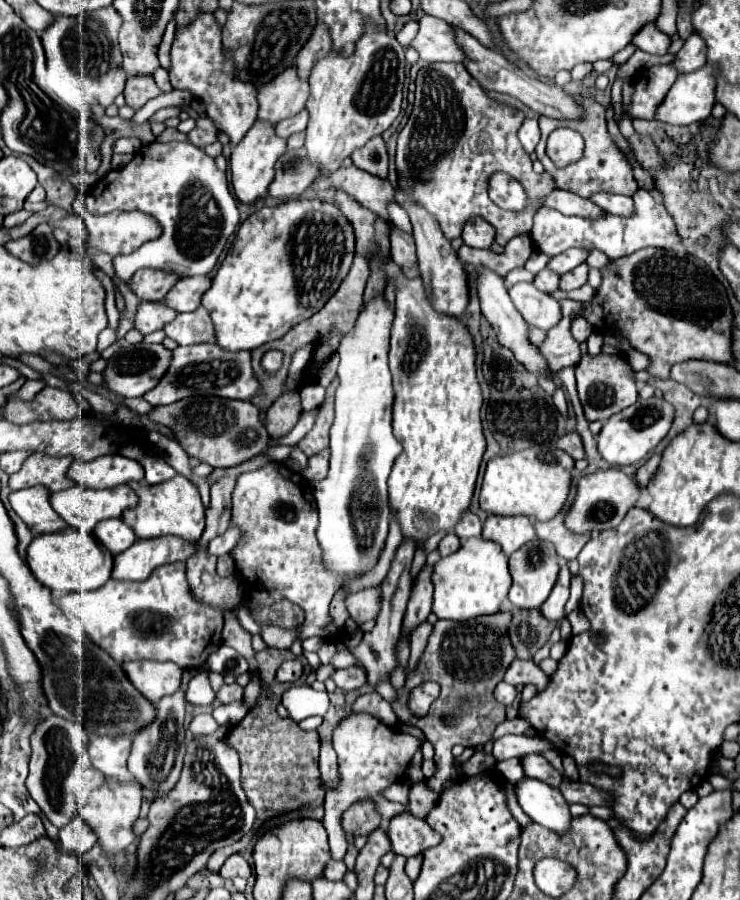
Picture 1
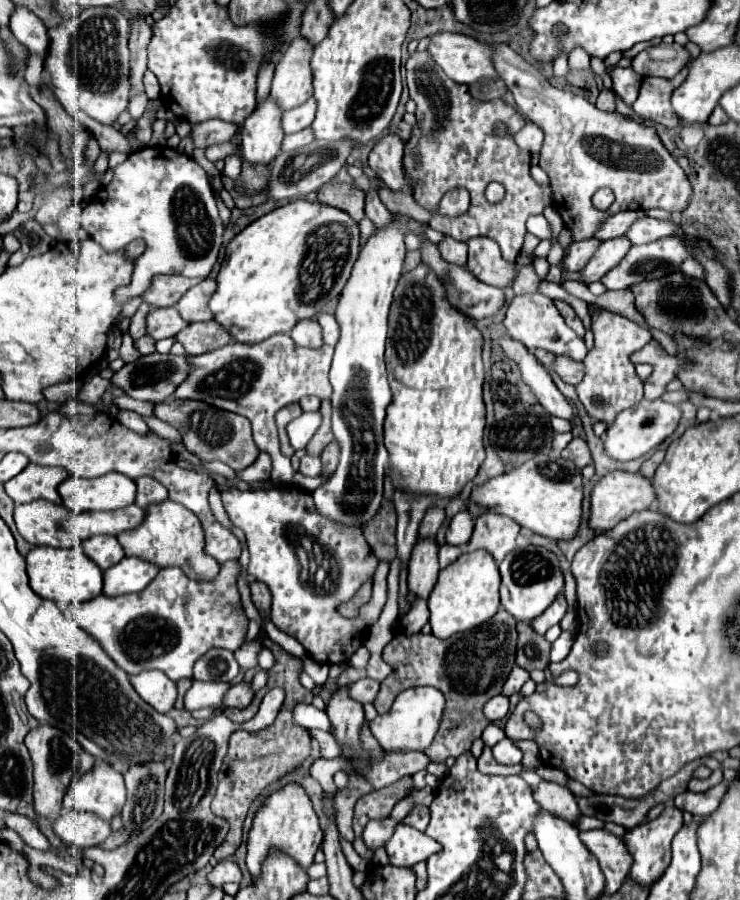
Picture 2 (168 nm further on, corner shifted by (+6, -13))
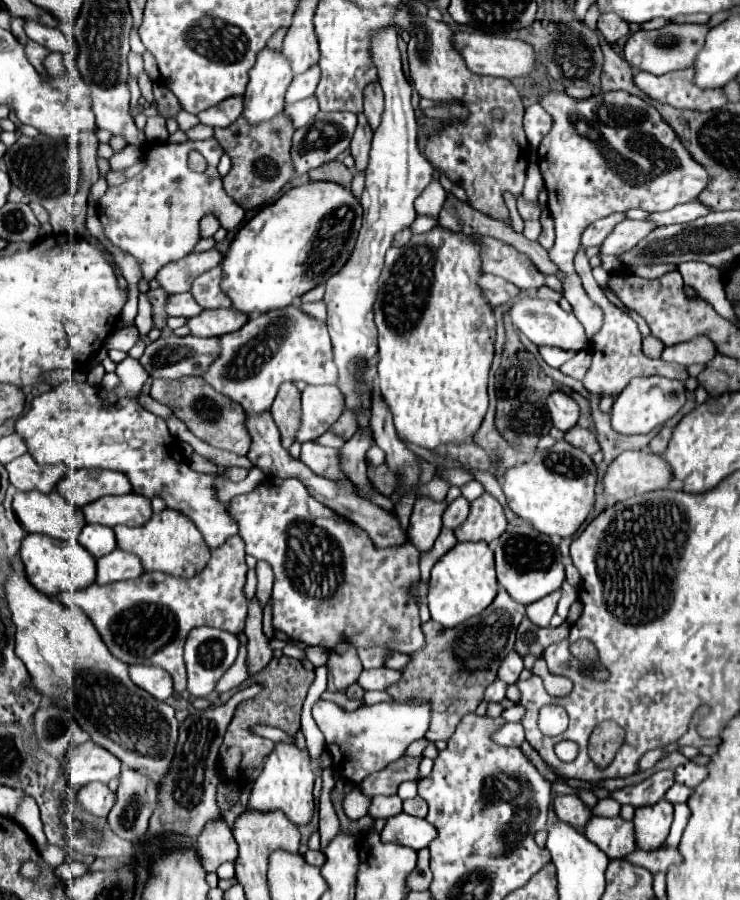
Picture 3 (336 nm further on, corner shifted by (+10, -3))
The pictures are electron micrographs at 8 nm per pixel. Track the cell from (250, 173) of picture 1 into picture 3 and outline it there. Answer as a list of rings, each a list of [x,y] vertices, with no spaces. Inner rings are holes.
[[[262,49],[244,93],[242,117],[248,125],[272,121],[284,111],[284,93],[292,81],[292,71],[282,53]]]

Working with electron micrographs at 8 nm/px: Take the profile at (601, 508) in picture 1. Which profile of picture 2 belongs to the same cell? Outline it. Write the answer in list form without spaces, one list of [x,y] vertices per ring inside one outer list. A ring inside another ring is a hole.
[[[612,471],[592,491],[592,515],[590,515],[590,527],[596,533],[608,531],[610,527],[618,525],[622,519],[632,515],[634,511],[648,509],[656,499],[652,481],[640,473],[628,473],[628,471]]]

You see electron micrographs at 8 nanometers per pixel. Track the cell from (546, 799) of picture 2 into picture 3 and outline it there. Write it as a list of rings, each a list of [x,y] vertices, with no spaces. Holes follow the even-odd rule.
[[[556,795],[554,797],[554,813],[560,821],[572,825],[574,829],[582,831],[584,825],[590,821],[592,811],[586,807],[578,795]]]

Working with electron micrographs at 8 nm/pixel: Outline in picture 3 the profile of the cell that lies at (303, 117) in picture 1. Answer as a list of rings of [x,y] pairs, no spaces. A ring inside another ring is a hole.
[[[314,65],[314,69],[308,69],[300,77],[294,77],[290,87],[288,87],[288,91],[286,91],[286,103],[292,105],[296,101],[312,97],[316,87],[318,87],[318,81],[320,81],[320,69],[318,69],[318,65]]]

